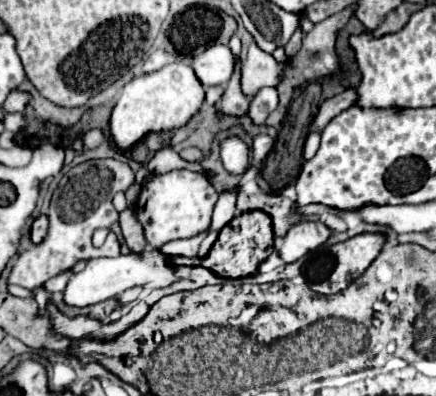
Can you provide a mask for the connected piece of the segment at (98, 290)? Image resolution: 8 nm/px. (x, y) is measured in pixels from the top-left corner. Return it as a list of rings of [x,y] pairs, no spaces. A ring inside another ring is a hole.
[[[143,251],[139,255],[129,253],[129,255],[117,255],[117,257],[99,257],[99,259],[89,259],[87,267],[73,275],[63,291],[63,303],[69,307],[89,307],[95,303],[103,303],[107,299],[117,297],[119,293],[141,285],[141,287],[151,287],[151,289],[159,289],[159,287],[167,287],[173,281],[181,279],[183,273],[187,273],[187,267],[169,267],[167,263],[167,255],[161,255],[159,251]]]

